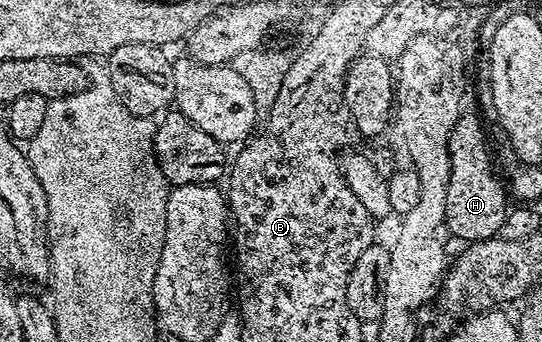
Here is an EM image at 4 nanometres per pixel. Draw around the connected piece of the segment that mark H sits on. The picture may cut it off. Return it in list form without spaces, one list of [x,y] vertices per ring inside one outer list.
[[[470,111],[463,112],[458,122],[452,127],[452,135],[448,139],[450,152],[450,178],[448,179],[448,195],[446,199],[446,225],[455,238],[459,237],[462,243],[488,241],[497,238],[502,231],[502,224],[508,212],[507,190],[498,182],[494,174],[494,165],[490,162],[490,149],[486,146],[486,133],[482,130],[482,121]]]

